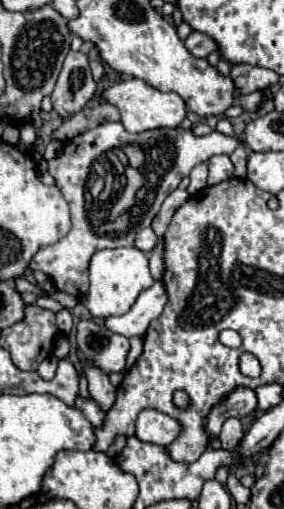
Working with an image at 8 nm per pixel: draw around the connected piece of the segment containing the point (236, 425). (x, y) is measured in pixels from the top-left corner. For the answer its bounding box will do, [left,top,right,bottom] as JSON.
[219,417,243,449]

